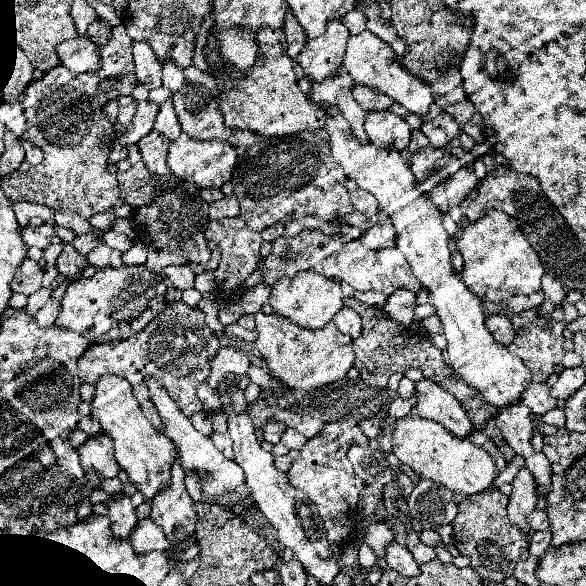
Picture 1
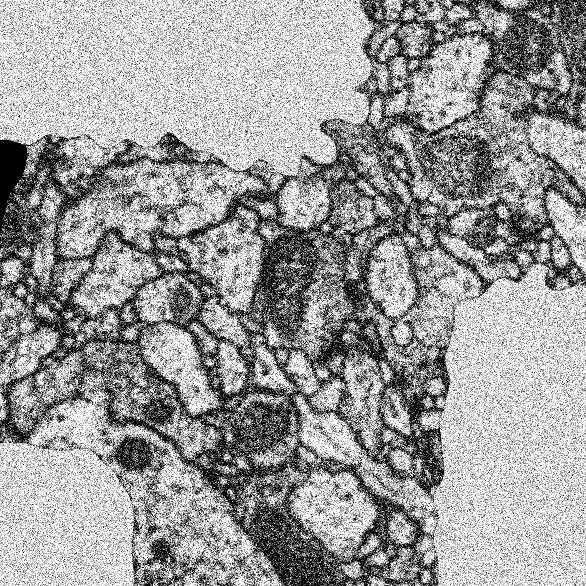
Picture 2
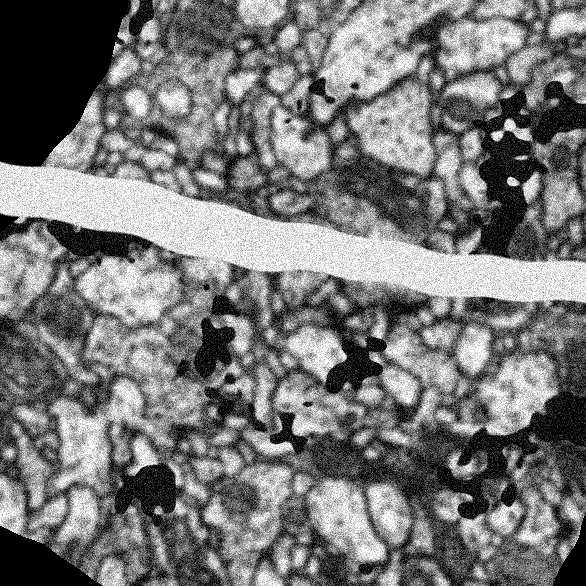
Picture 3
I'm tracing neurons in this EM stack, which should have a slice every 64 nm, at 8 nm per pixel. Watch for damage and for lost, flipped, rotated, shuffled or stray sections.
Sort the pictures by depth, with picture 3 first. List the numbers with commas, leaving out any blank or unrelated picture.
3, 2, 1

